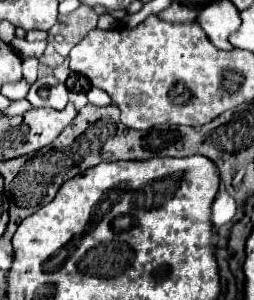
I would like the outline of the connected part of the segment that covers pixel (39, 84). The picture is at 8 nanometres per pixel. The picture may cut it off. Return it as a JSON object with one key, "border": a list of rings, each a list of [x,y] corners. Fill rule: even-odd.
{"border":[[[53,77],[37,79],[27,95],[27,101],[33,103],[33,107],[51,107],[51,109],[63,109],[67,105],[67,87]]]}

